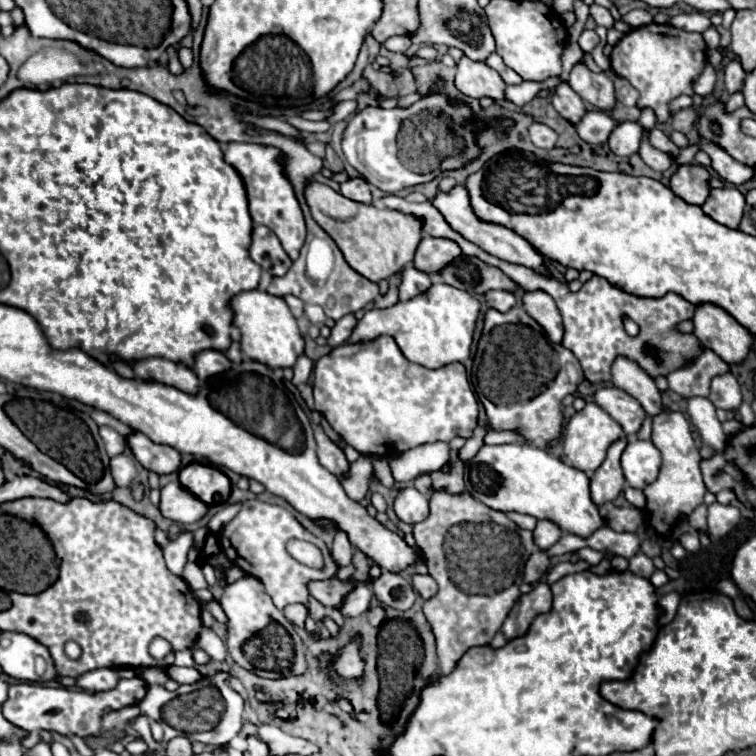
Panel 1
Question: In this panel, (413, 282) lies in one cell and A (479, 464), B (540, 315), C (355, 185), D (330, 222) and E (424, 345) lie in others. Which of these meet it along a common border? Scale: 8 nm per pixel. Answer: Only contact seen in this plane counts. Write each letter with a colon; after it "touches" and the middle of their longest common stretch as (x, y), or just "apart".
A: apart
B: apart
C: apart
D: touches (405, 265)
E: touches (418, 293)

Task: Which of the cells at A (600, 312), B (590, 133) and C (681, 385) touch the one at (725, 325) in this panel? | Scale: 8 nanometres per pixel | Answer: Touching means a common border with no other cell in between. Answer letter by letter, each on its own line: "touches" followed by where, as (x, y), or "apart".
A: touches (697, 339)
B: apart
C: touches (716, 353)

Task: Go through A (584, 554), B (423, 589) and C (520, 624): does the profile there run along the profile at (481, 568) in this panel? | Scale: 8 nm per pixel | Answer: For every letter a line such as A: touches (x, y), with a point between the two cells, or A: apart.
A: apart
B: touches (437, 587)
C: touches (509, 612)

